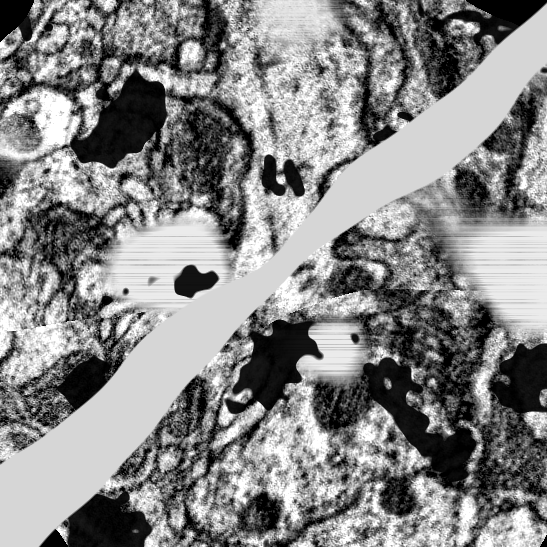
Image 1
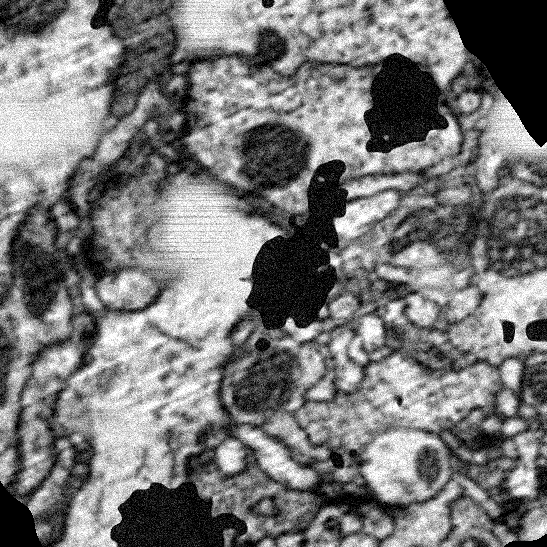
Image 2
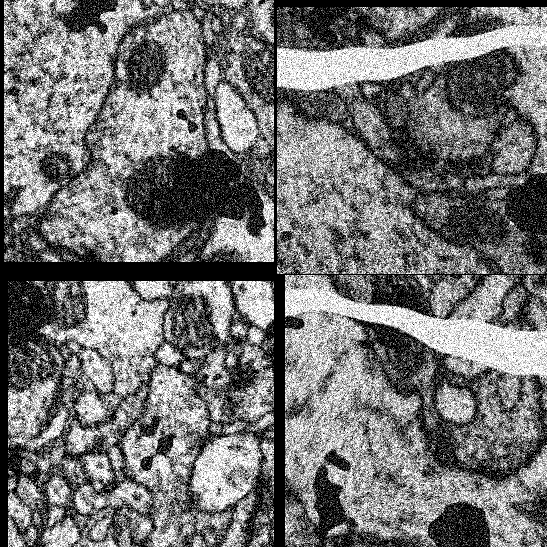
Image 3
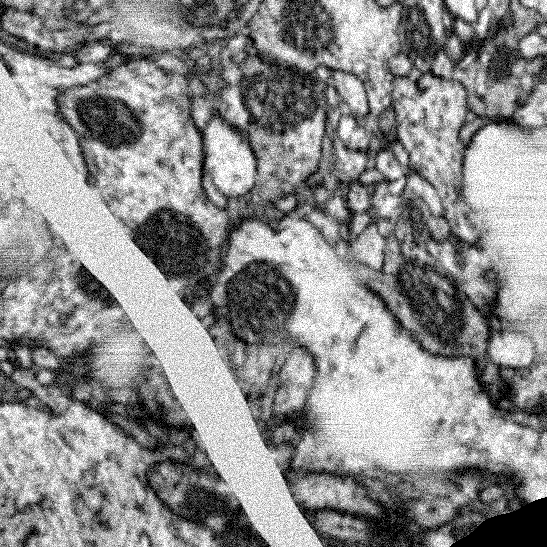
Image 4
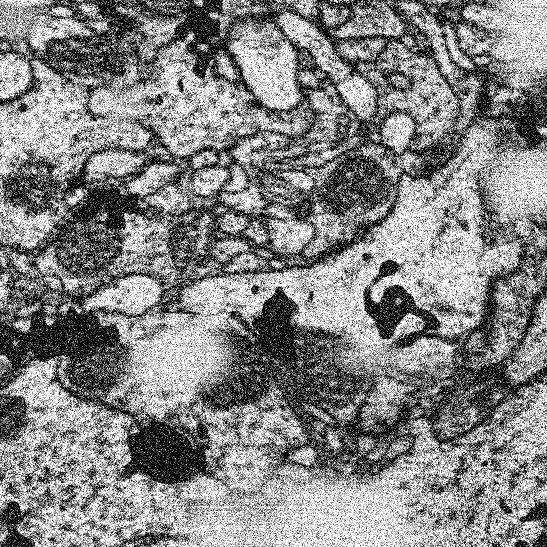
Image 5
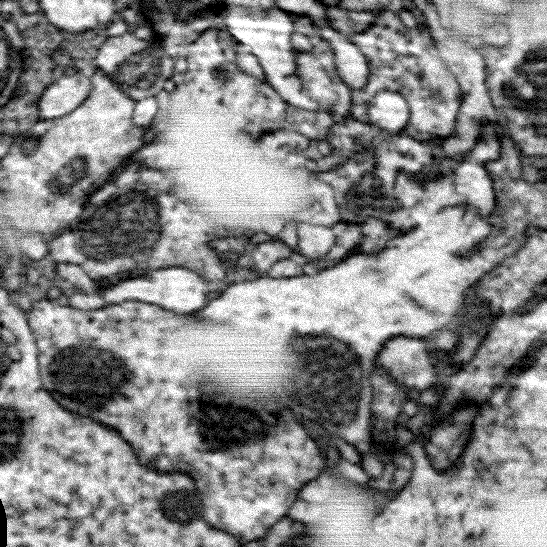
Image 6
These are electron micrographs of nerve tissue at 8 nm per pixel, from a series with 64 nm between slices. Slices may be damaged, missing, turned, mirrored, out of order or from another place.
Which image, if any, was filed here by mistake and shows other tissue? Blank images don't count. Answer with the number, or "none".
none

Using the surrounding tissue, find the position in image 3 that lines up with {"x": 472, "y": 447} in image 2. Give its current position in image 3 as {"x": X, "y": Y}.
{"x": 235, "y": 407}

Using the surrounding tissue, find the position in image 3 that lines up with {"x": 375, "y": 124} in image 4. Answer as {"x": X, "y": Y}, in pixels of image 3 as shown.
{"x": 120, "y": 406}

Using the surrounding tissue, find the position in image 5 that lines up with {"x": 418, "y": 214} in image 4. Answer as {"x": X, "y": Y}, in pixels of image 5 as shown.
{"x": 277, "y": 166}

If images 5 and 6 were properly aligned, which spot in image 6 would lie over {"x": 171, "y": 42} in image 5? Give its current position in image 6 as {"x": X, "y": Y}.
{"x": 196, "y": 41}

